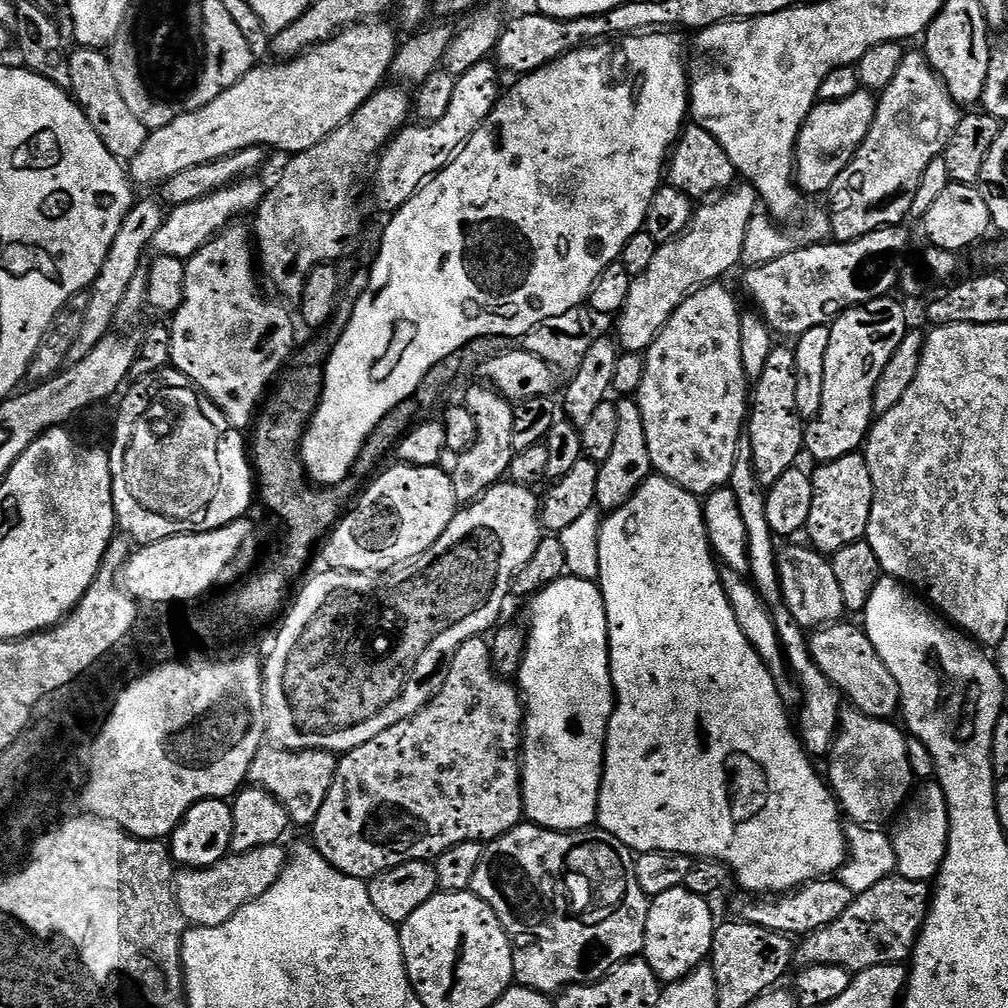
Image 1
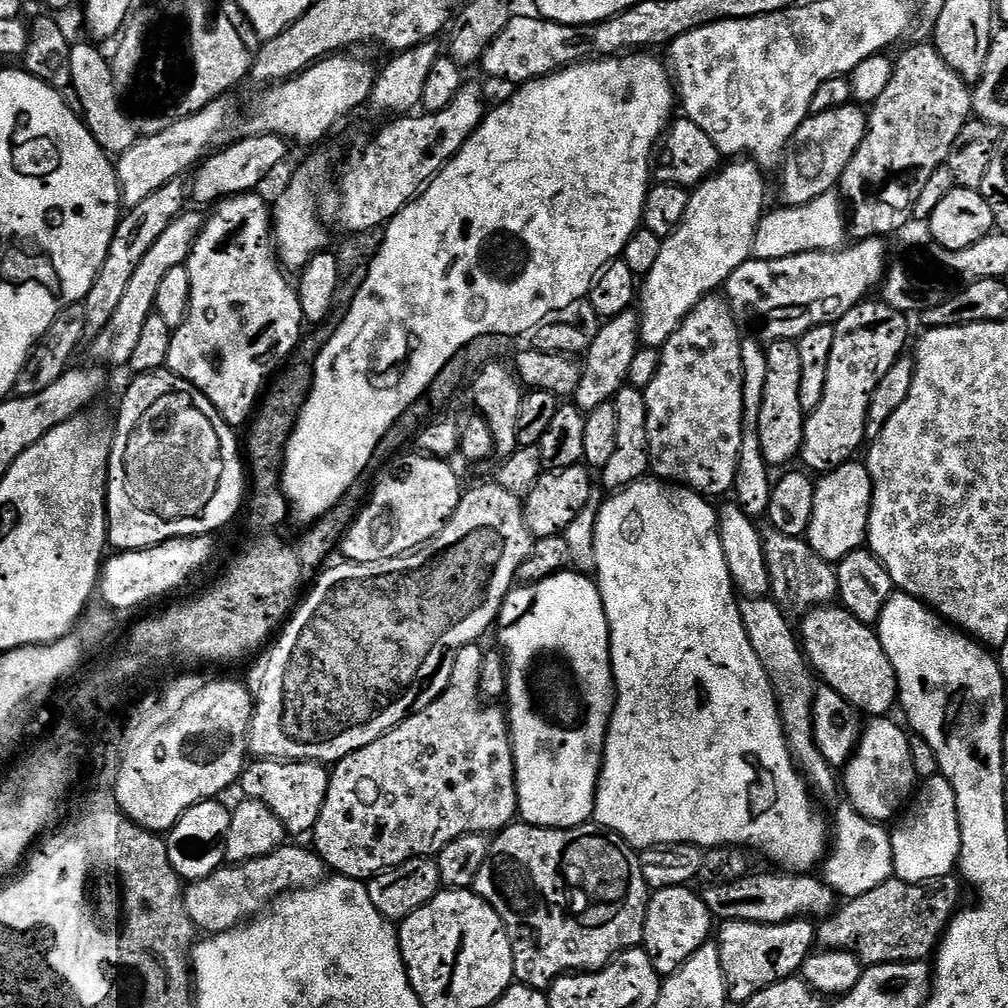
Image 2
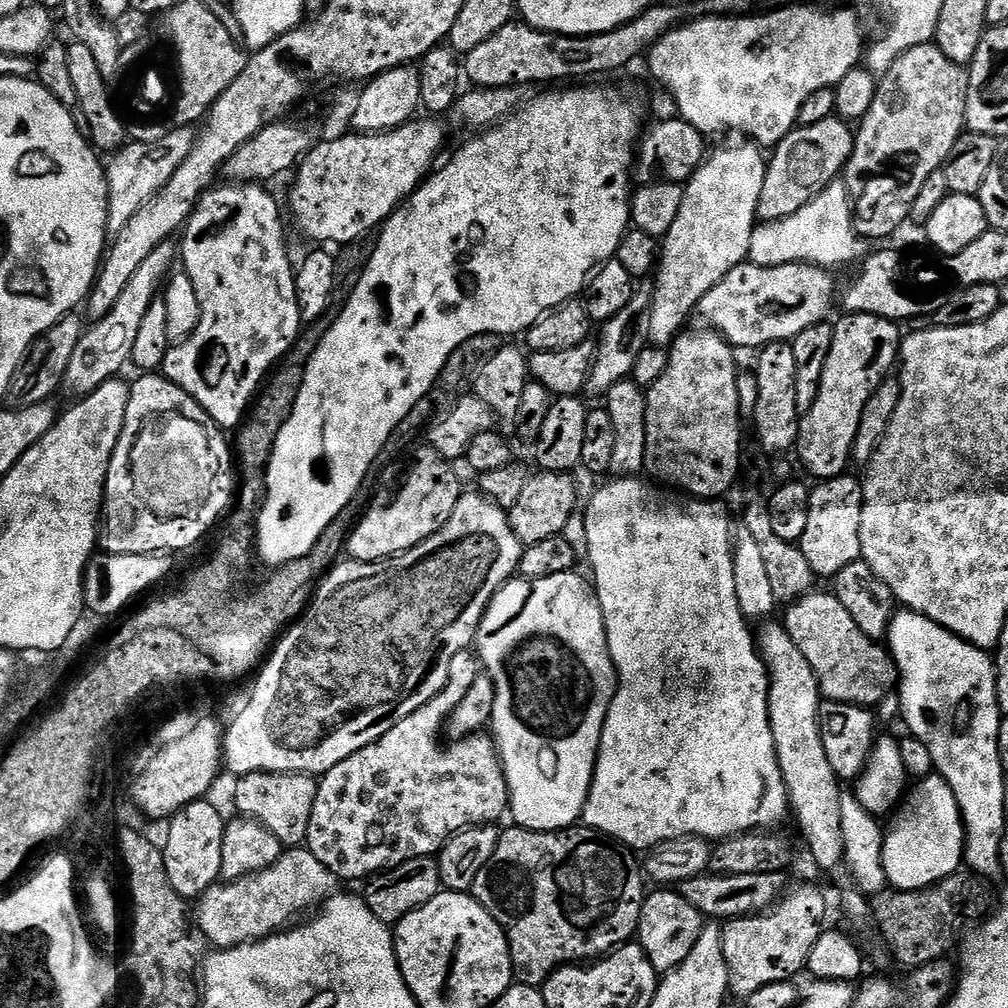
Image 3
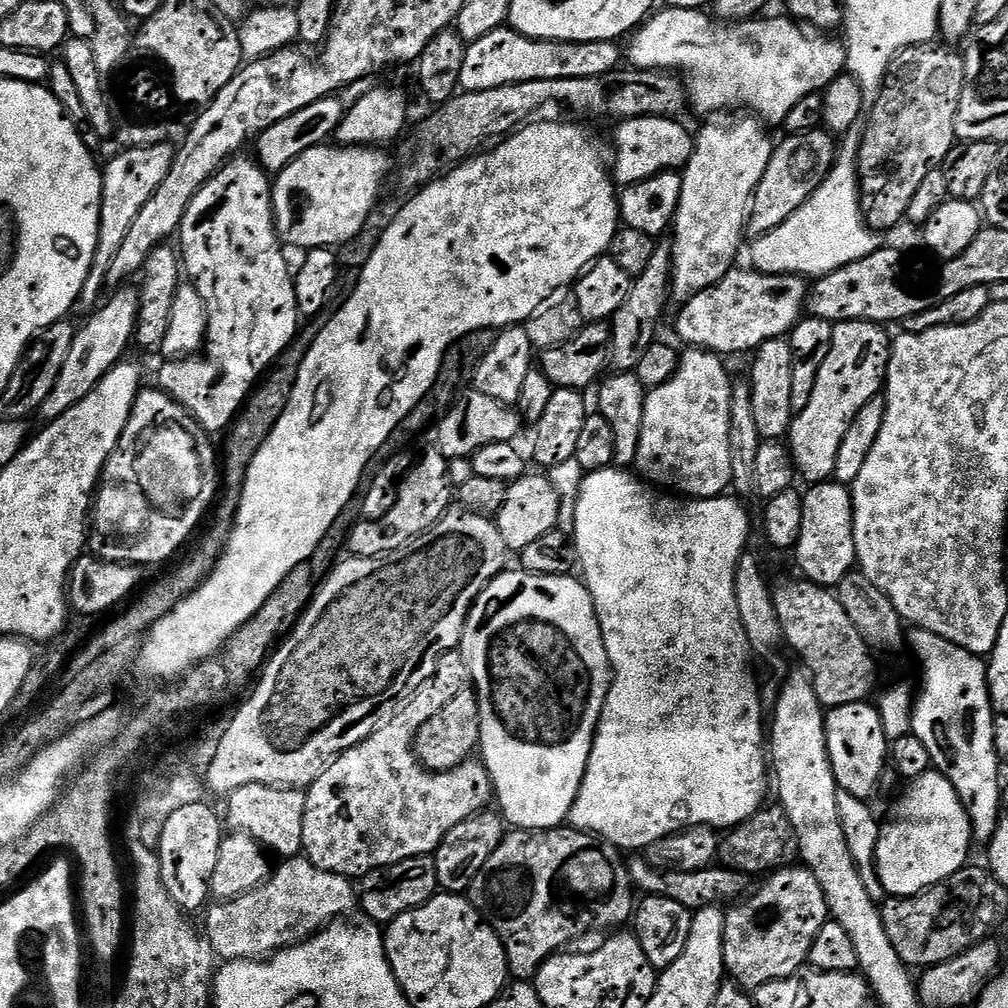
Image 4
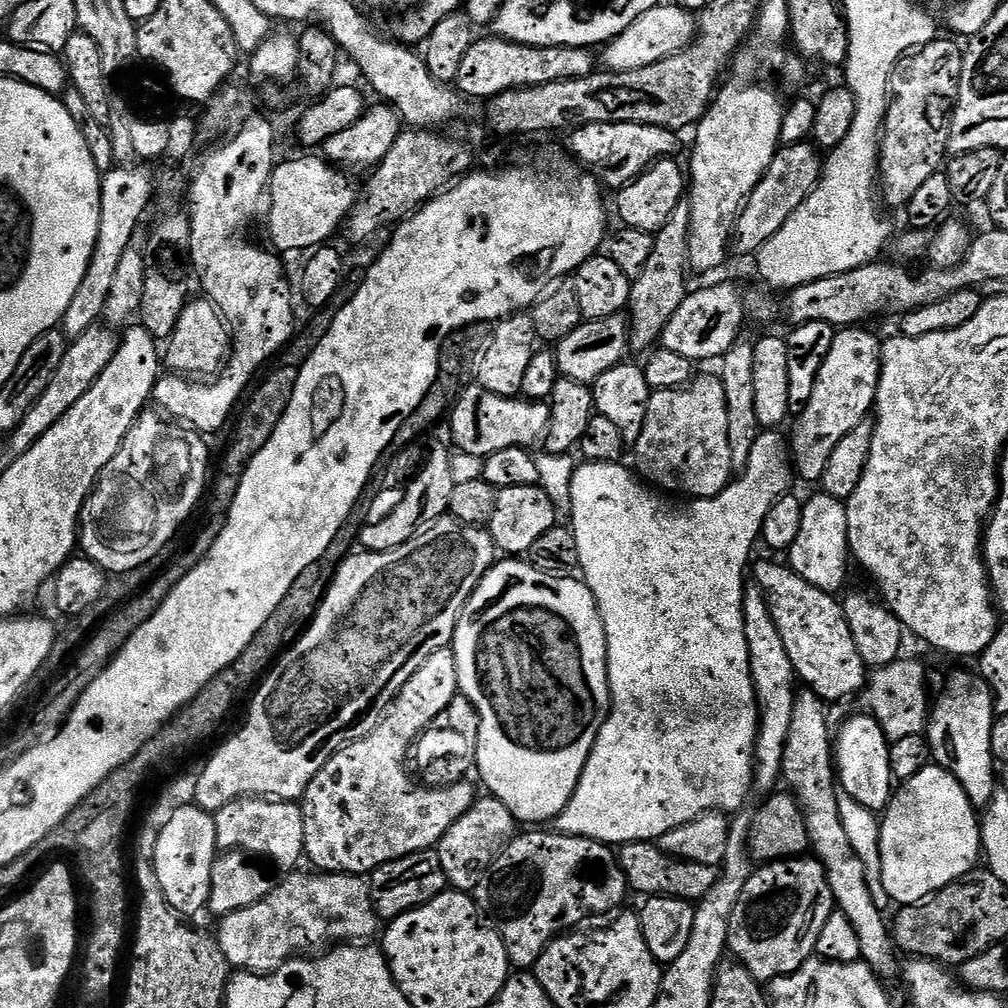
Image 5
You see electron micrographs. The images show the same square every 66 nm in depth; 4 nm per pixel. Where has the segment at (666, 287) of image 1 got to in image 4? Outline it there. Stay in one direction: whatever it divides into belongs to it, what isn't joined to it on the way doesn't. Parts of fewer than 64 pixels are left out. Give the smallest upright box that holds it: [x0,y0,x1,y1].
[670,118,774,306]

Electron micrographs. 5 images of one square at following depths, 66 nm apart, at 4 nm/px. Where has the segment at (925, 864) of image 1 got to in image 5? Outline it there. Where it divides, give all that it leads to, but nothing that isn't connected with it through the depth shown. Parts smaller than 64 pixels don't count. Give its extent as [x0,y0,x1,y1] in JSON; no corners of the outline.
[879,766,982,906]

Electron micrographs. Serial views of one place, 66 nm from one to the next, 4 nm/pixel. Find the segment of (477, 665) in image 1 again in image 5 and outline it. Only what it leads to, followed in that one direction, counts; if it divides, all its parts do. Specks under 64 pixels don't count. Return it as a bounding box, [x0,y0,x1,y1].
[302,647,478,874]

